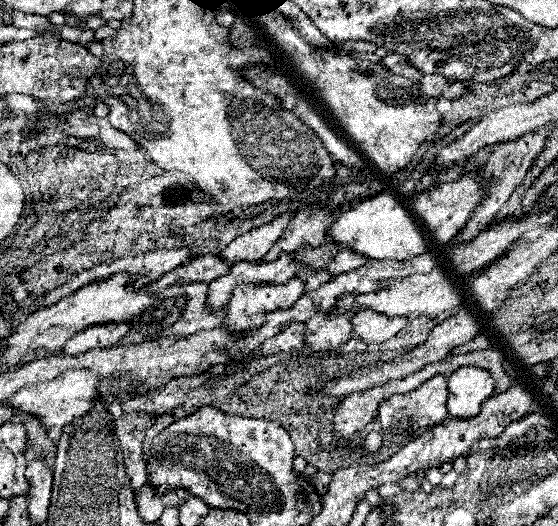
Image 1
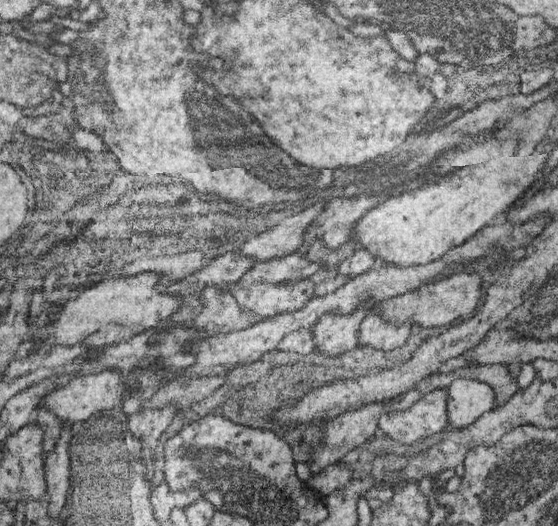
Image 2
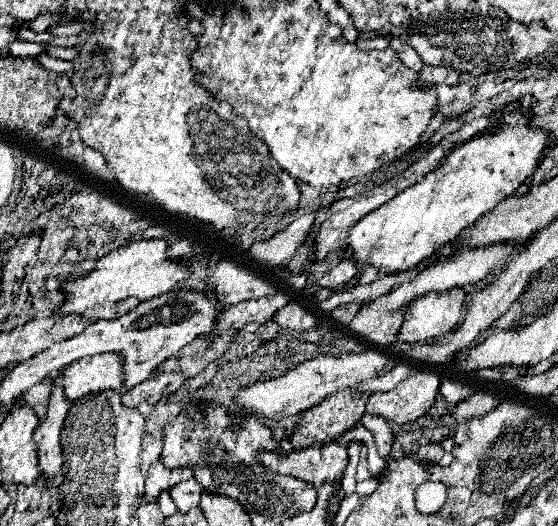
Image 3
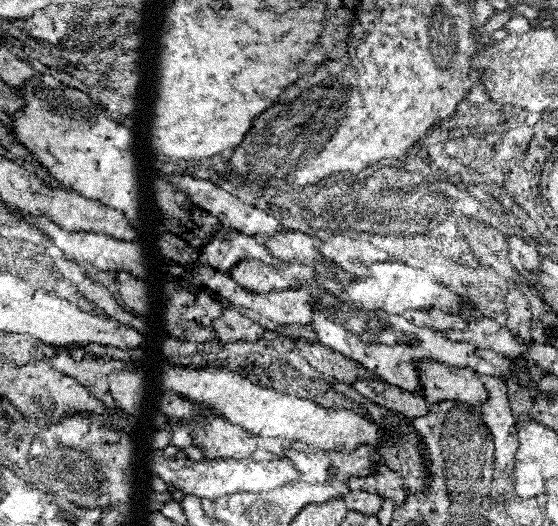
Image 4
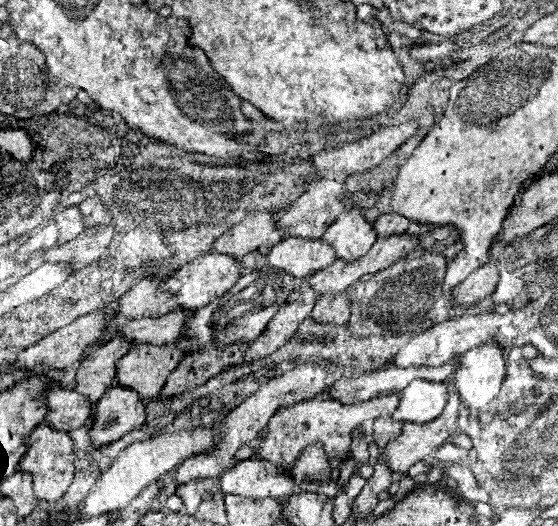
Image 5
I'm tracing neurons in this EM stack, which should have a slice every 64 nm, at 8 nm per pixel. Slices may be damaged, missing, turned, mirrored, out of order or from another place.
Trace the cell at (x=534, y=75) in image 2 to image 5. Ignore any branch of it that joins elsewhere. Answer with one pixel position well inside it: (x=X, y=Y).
(x=555, y=30)

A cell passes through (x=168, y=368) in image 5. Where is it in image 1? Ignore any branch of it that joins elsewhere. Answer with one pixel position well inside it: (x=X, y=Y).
(x=59, y=402)

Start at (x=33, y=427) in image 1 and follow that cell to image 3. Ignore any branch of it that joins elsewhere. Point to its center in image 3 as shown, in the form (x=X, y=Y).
(x=37, y=397)

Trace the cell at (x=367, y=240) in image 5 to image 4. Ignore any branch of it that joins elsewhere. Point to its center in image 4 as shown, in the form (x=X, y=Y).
(x=225, y=249)

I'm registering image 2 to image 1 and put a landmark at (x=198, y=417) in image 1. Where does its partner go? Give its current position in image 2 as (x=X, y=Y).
(x=204, y=425)

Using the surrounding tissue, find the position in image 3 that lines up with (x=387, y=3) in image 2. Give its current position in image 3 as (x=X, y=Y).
(x=399, y=16)

